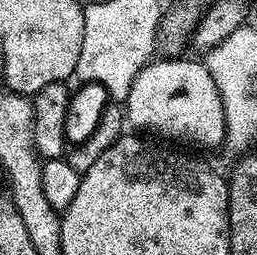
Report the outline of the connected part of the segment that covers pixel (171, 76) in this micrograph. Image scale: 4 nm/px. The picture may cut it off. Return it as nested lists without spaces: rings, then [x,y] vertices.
[[[168,56],[159,62],[153,60],[141,68],[126,99],[126,122],[129,127],[140,132],[153,130],[164,138],[173,138],[176,142],[193,142],[196,146],[216,146],[225,141],[226,116],[222,108],[222,96],[214,76],[210,76],[203,61],[191,62],[188,56]]]

